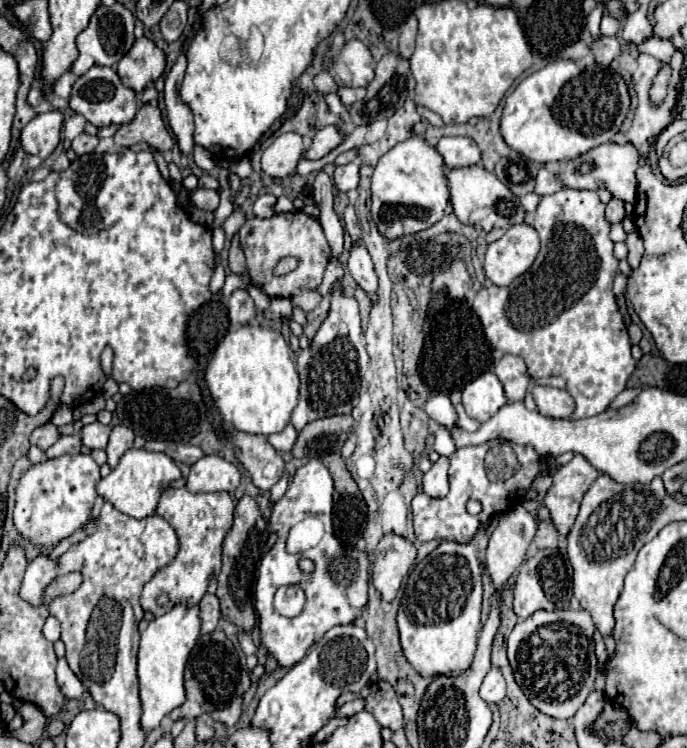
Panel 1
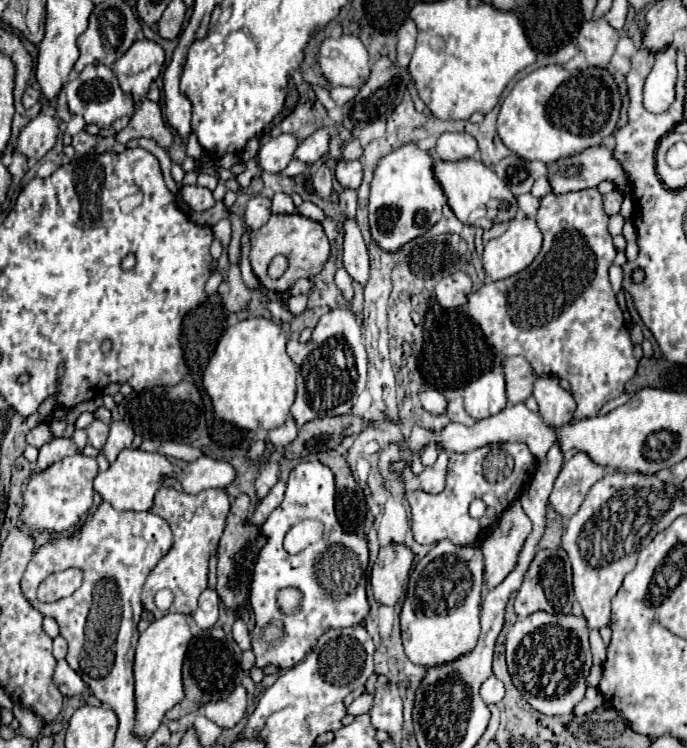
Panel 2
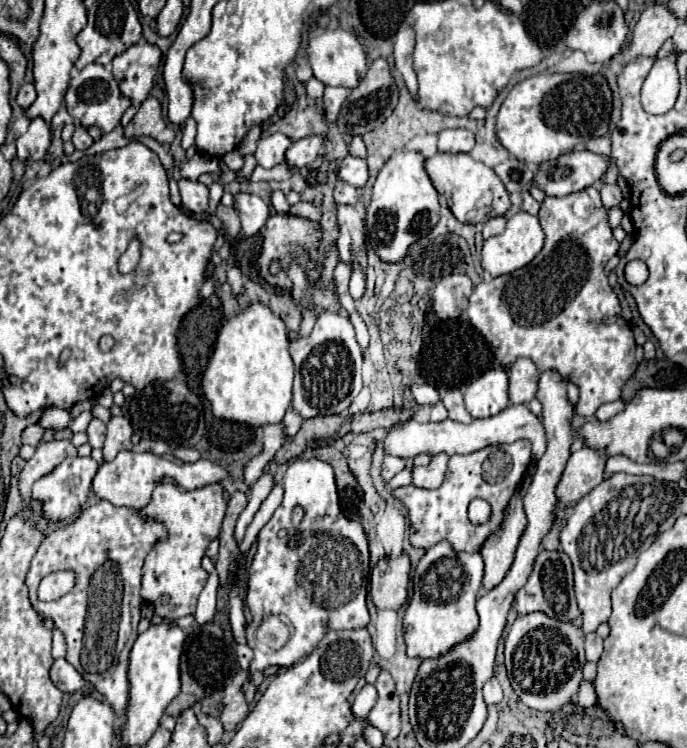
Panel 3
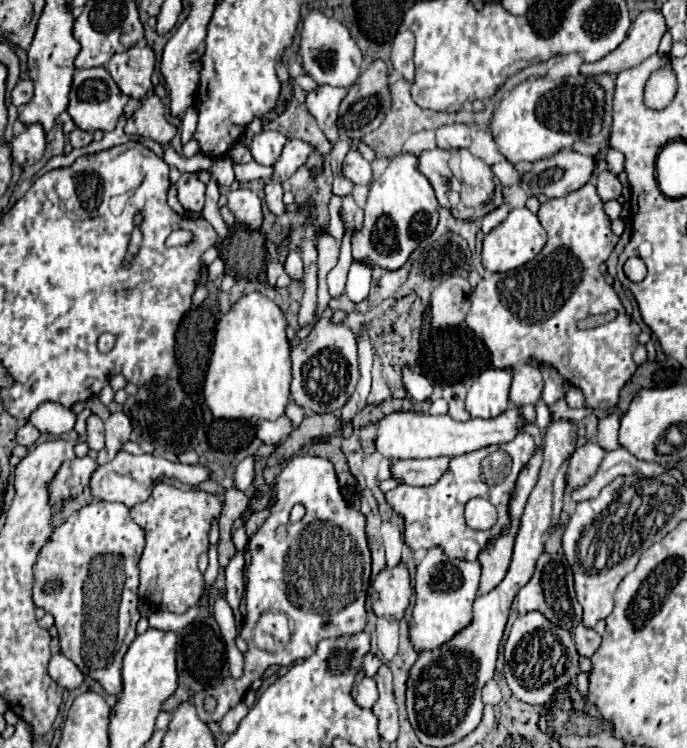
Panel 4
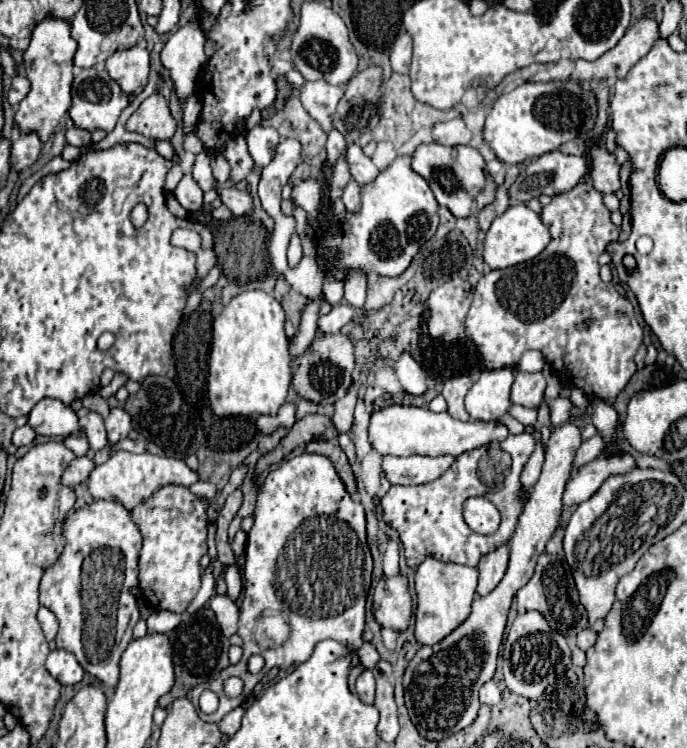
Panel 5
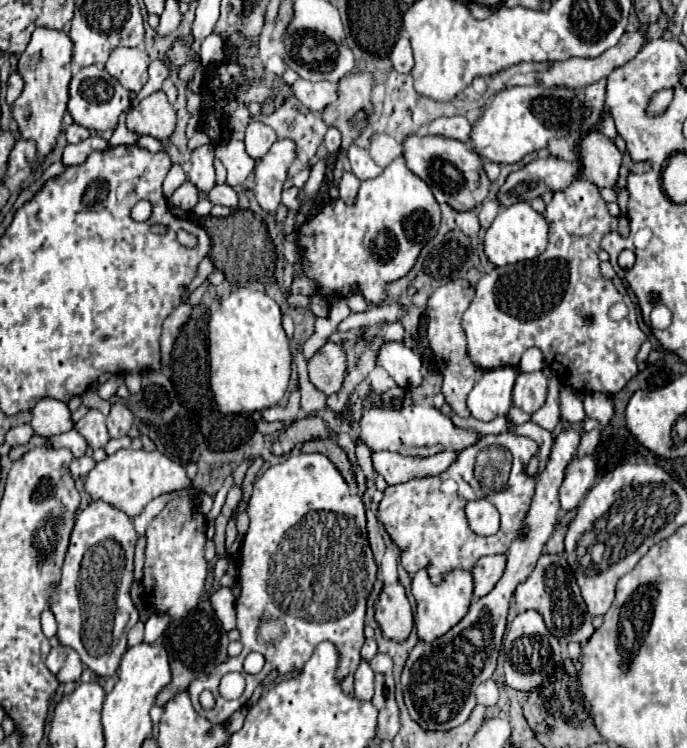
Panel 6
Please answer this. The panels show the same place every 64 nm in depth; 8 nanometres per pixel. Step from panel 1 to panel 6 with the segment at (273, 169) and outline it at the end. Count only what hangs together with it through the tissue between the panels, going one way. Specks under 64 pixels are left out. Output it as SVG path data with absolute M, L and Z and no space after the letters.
M250 120L250 124L246 126L246 138L244 138L248 156L262 158L274 142L276 142L276 132L272 132L272 128L262 124L260 120Z

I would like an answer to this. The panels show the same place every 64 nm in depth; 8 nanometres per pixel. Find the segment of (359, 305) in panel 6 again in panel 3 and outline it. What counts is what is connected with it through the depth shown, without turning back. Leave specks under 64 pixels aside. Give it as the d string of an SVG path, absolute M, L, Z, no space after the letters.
M356 264L356 266L352 268L348 288L350 288L350 296L352 296L354 300L360 300L360 298L364 296L364 292L366 292L366 272L364 272L364 266Z

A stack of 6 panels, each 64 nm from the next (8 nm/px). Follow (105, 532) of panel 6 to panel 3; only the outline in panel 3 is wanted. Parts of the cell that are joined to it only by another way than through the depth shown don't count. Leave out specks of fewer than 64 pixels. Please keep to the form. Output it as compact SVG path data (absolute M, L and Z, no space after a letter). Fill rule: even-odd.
M100 500L98 504L84 508L74 522L54 530L44 538L26 578L32 606L40 614L50 616L56 628L64 634L66 660L82 674L82 678L92 682L96 690L104 694L120 720L126 714L128 678L126 666L118 664L116 652L122 652L132 630L130 606L140 604L140 578L144 558L150 552L152 544L156 540L162 540L164 536L166 530L160 522L146 522L132 508L116 508L110 502ZM60 570L72 570L76 574L74 588L58 600L40 602L36 596L40 580ZM94 572L96 576L92 576Z

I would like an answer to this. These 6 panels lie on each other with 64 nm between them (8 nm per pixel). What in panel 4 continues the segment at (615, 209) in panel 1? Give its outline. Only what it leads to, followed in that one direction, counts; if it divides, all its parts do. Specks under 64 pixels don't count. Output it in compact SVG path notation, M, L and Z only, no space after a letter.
M602 168L596 172L596 190L598 190L598 196L608 202L608 200L616 200L622 192L622 184L618 180L618 176L614 172L610 172L608 168Z

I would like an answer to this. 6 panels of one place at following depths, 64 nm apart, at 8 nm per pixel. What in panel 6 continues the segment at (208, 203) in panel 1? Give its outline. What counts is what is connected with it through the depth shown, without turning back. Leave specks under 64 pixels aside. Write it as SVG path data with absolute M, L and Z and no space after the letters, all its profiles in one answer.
M184 182L172 196L170 196L170 204L172 206L176 206L176 208L182 208L182 210L192 210L196 204L198 204L198 196L200 196L200 192L198 192L198 188L192 184L192 182Z

